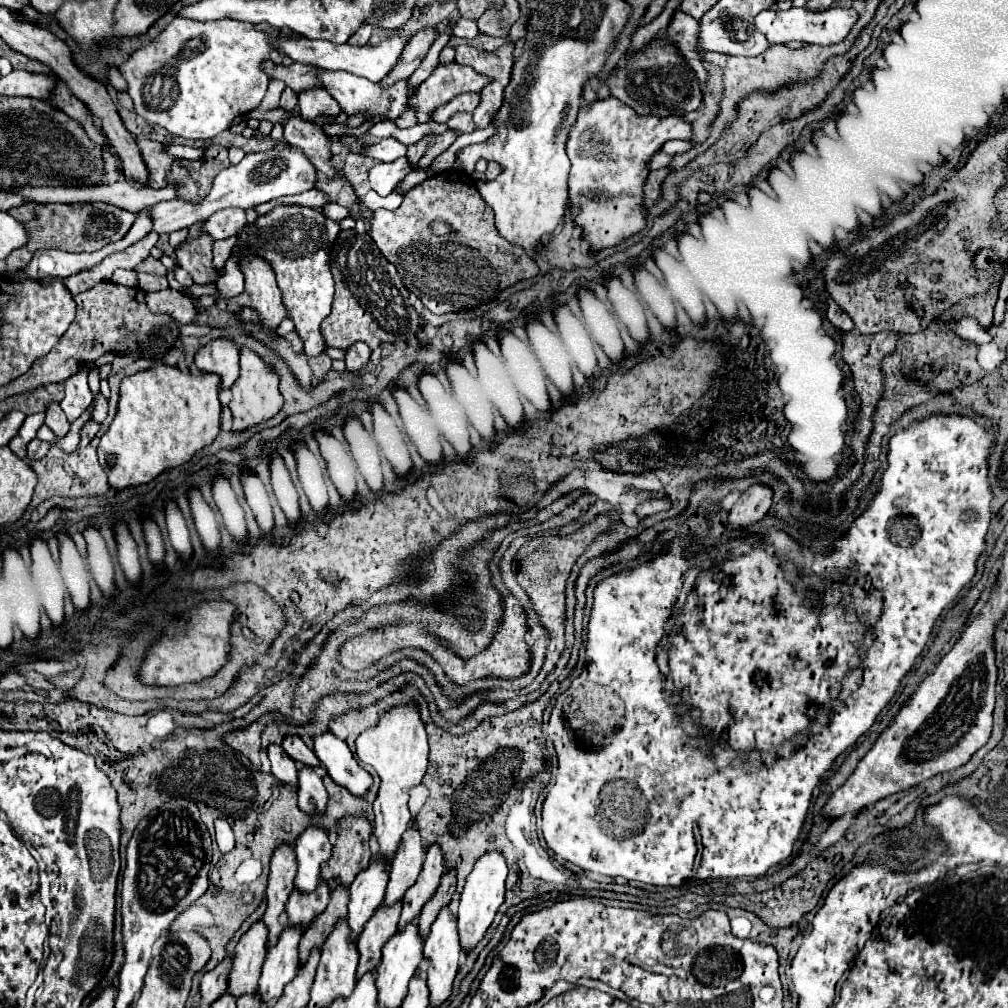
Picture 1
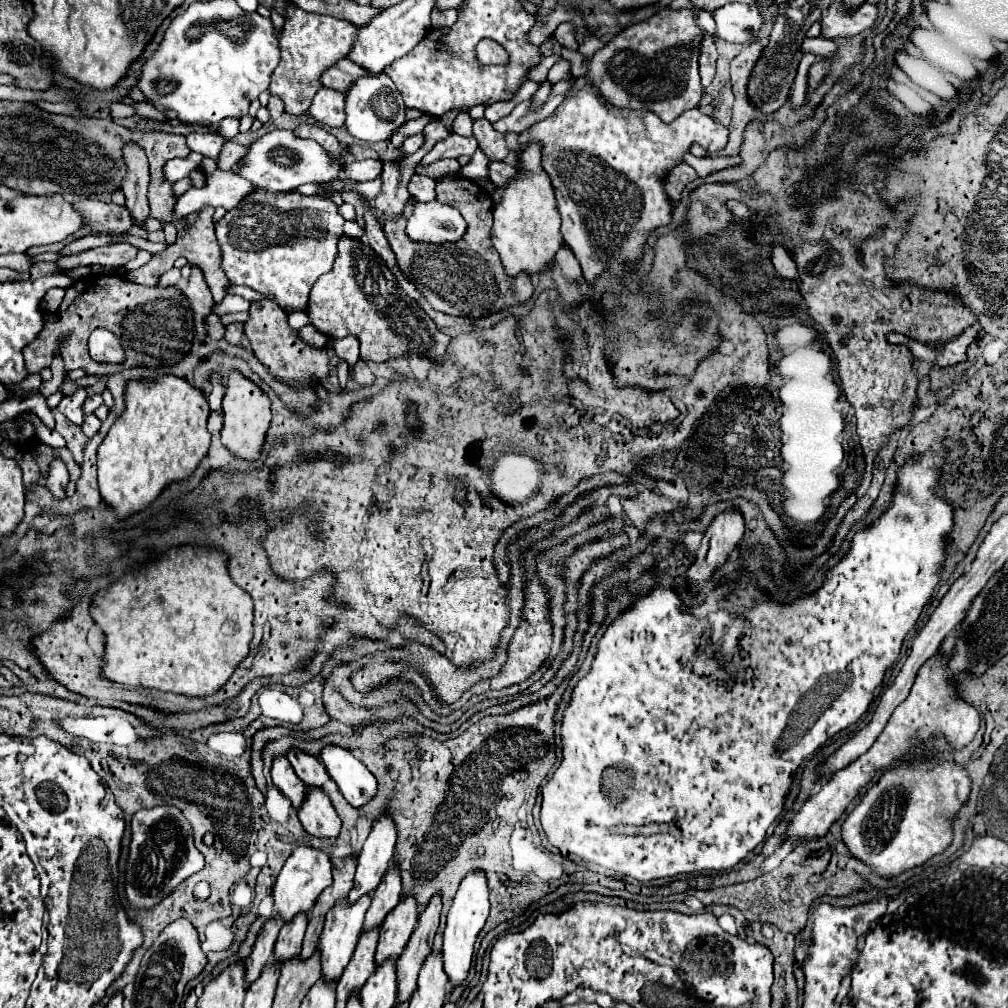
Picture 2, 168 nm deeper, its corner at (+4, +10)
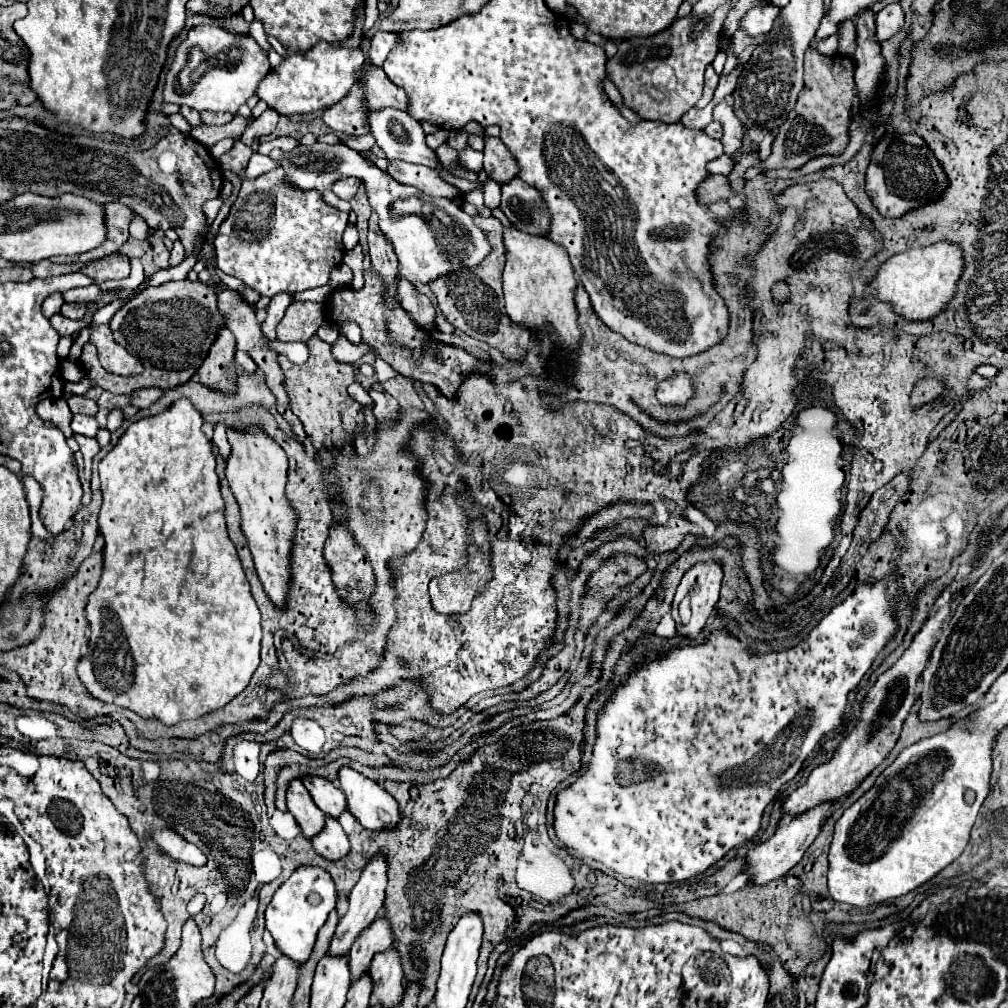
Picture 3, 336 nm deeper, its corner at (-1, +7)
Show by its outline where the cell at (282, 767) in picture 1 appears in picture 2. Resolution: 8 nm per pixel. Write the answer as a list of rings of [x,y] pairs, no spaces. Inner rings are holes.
[[[285,756],[275,758],[273,768],[271,768],[271,776],[273,776],[275,788],[291,800],[295,810],[299,810],[299,806],[305,800],[307,790],[305,790],[305,784],[295,776],[295,772],[293,772],[293,768]]]

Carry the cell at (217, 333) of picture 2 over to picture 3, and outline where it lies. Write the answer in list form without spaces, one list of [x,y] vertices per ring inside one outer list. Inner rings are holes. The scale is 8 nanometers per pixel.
[[[264,337],[264,341],[268,343],[268,347],[272,347],[272,351],[276,351],[278,355],[288,357],[292,363],[304,363],[308,359],[308,349],[306,343],[284,343],[284,341],[270,341]]]

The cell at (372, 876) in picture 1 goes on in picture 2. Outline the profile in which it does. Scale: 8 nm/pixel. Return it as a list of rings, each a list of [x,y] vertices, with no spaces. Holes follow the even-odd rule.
[[[363,896],[359,902],[355,902],[353,906],[349,906],[347,900],[343,900],[341,904],[335,904],[335,908],[331,908],[331,912],[327,912],[325,916],[325,926],[321,932],[321,940],[319,940],[319,950],[321,950],[321,976],[327,984],[337,982],[339,976],[343,974],[343,970],[347,968],[359,934],[361,934],[361,926],[363,926],[363,916],[367,912],[367,906],[371,904],[369,896]]]

